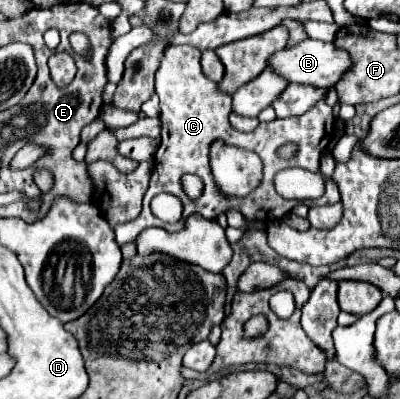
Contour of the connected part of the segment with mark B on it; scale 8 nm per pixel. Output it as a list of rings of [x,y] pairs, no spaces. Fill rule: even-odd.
[[[302,40],[294,46],[286,46],[284,50],[278,50],[276,54],[272,54],[272,58],[268,60],[268,66],[272,70],[276,70],[276,74],[284,76],[286,82],[294,82],[294,84],[308,84],[308,86],[316,86],[316,88],[328,88],[332,84],[338,82],[338,78],[350,70],[352,62],[348,52],[336,48],[334,44],[326,44],[320,40]]]

